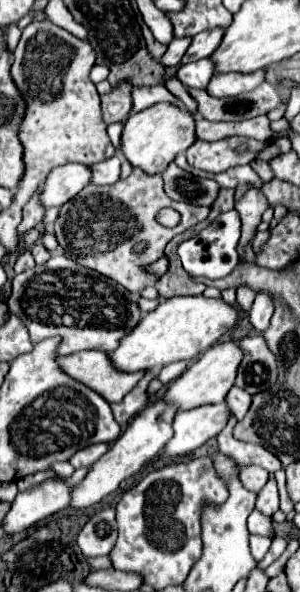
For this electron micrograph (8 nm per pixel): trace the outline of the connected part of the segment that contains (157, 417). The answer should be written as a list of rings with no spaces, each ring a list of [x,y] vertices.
[[[162,400],[148,404],[148,408],[142,410],[142,414],[138,414],[138,418],[134,422],[130,422],[130,426],[112,444],[112,448],[88,470],[84,480],[72,488],[70,508],[84,510],[84,508],[90,508],[90,506],[102,502],[102,498],[112,494],[120,486],[122,480],[134,476],[148,460],[152,460],[174,434],[172,426],[170,426],[170,422],[174,420],[174,414],[176,414],[176,410],[170,410],[170,406],[162,404]]]

